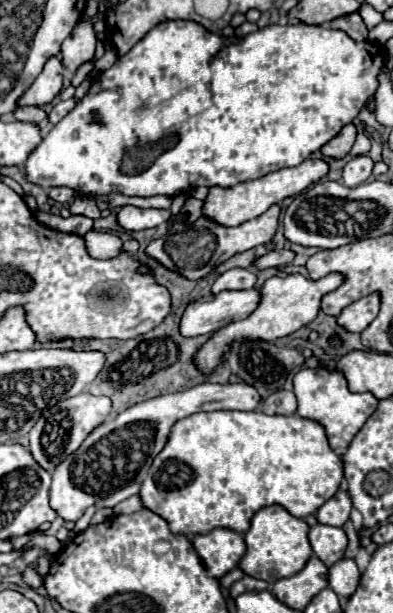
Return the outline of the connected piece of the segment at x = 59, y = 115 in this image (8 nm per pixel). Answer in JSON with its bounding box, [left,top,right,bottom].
[49,98,77,124]

